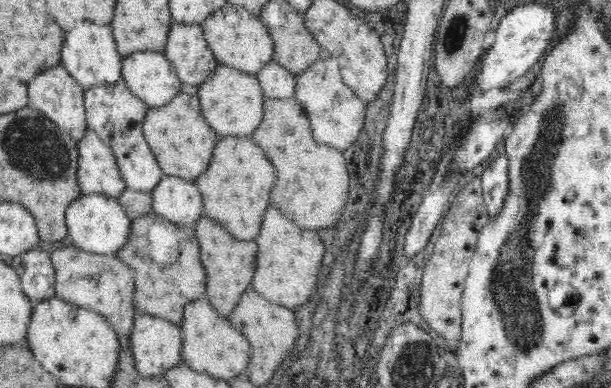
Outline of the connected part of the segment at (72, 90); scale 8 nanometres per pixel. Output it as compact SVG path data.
M56 65L46 69L44 73L36 75L27 82L29 105L36 108L42 115L52 120L62 131L68 132L70 137L80 141L86 133L85 91L77 81L66 71L63 65Z

